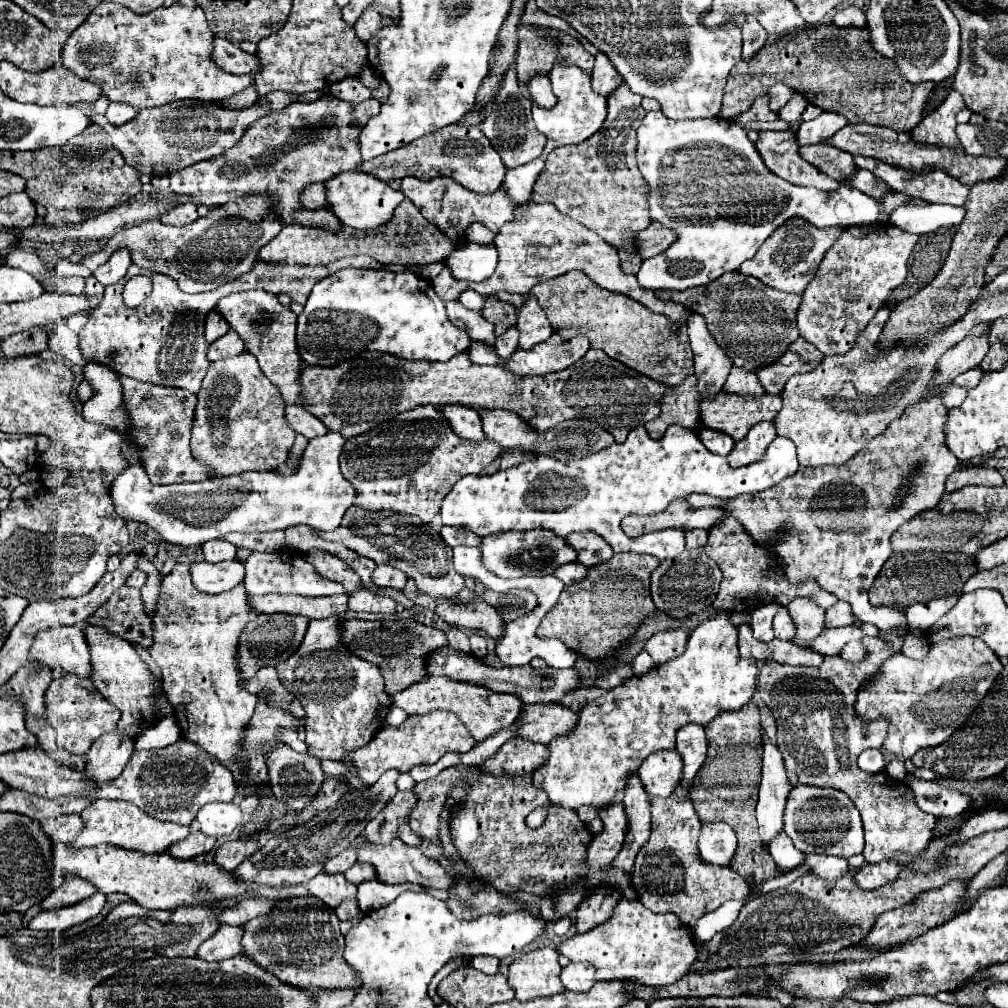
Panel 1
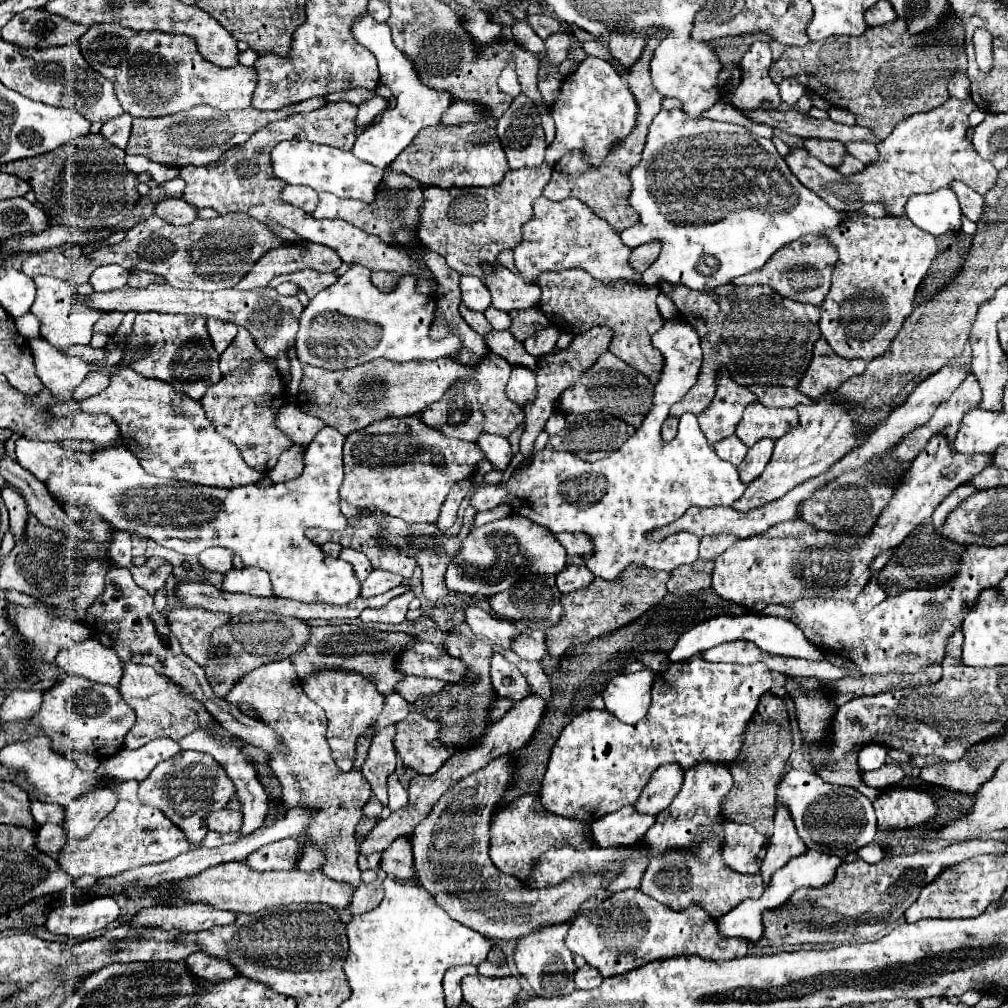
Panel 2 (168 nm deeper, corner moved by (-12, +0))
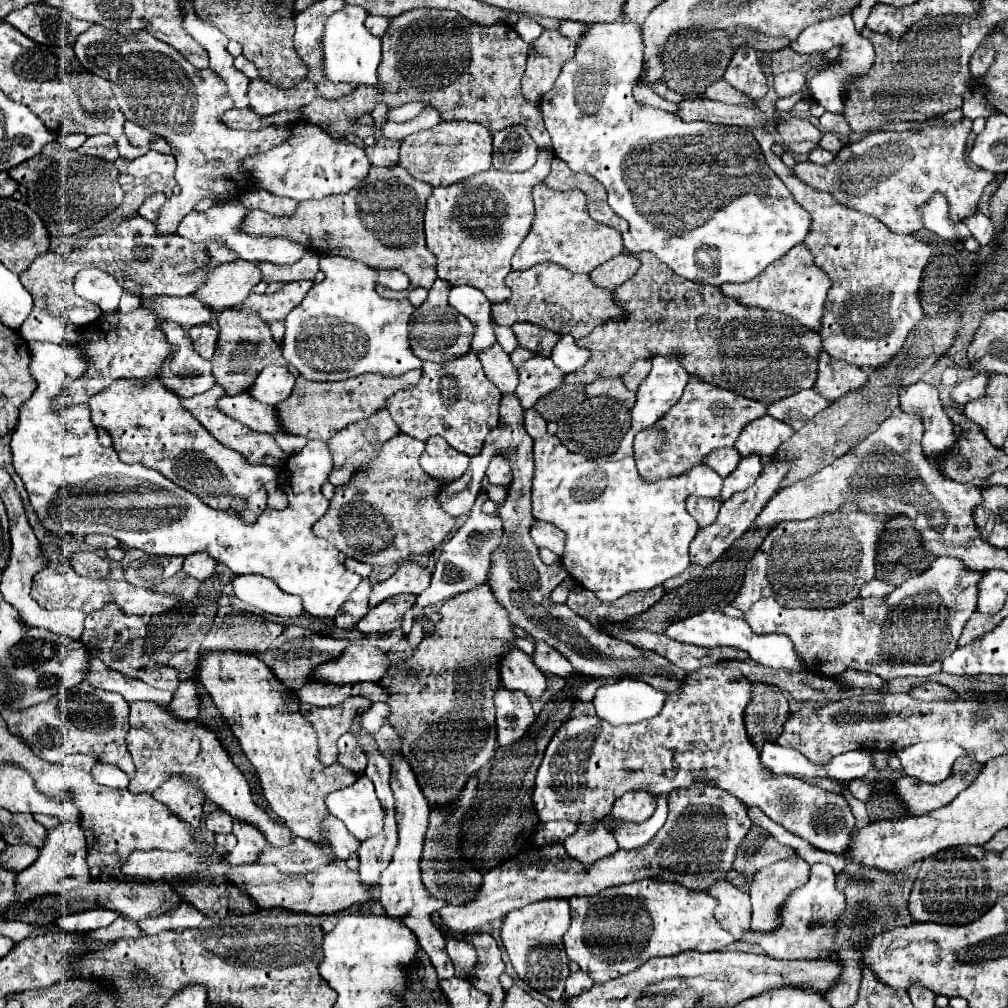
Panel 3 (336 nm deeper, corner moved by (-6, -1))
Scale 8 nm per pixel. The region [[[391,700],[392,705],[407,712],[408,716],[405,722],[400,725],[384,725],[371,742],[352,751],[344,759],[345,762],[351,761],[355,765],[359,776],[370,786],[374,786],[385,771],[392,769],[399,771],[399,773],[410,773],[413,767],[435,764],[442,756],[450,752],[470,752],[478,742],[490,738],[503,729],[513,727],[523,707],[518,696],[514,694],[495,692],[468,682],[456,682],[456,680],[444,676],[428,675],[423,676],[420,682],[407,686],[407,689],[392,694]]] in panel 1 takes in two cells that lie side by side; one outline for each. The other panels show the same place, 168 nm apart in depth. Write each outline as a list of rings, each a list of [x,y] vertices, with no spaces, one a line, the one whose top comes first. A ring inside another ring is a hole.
[[[428,676],[421,678],[407,689],[392,694],[392,705],[407,712],[407,715],[425,715],[434,710],[451,712],[461,720],[469,730],[471,737],[477,742],[490,738],[499,731],[513,727],[522,711],[522,702],[514,694],[503,694],[468,682],[456,682],[444,676]]]
[[[434,710],[425,715],[408,715],[400,725],[384,725],[365,746],[352,751],[344,761],[351,761],[359,776],[374,786],[385,771],[396,770],[399,773],[410,773],[418,765],[437,763],[442,756],[450,752],[470,752],[478,742],[471,737],[467,727],[451,712]]]

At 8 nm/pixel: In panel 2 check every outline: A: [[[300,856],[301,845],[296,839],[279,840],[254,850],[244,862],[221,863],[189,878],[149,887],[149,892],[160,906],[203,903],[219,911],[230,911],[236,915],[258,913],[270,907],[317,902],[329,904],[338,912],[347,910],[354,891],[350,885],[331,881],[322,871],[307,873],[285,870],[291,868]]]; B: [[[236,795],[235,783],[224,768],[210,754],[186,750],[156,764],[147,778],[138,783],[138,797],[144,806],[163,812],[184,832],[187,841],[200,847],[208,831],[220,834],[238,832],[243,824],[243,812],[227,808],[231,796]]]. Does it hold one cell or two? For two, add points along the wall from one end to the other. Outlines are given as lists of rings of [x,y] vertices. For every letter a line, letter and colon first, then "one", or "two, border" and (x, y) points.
A: two, border (244, 862), (251, 869), (259, 871), (271, 869), (284, 870)
B: two, border (226, 807), (216, 808), (206, 817), (208, 830)

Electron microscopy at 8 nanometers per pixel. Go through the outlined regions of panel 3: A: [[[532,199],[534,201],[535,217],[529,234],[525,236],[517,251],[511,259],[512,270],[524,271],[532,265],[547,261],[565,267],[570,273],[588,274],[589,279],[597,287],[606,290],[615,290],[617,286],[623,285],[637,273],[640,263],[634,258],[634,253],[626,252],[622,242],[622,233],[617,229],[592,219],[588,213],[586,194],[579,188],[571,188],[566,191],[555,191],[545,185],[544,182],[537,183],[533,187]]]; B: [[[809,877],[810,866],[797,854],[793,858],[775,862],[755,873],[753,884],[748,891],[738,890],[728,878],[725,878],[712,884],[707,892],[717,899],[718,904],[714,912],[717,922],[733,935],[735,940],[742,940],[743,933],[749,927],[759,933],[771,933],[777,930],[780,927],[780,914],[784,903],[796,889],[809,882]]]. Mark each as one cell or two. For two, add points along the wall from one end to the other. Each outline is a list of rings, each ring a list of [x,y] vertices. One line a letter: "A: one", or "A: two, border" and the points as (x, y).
A: two, border (625, 251), (613, 256), (587, 273)
B: two, border (748, 891), (751, 904), (750, 926)

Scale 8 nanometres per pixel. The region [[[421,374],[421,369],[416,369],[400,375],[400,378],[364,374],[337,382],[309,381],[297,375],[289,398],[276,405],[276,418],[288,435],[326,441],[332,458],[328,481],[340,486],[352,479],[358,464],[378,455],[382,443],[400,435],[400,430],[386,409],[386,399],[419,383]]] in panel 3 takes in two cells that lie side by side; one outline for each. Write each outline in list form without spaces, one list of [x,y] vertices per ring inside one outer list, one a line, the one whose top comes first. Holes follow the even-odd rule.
[[[416,369],[400,375],[400,378],[364,374],[337,382],[309,381],[297,375],[289,398],[276,405],[276,418],[288,435],[327,442],[337,431],[386,408],[386,399],[391,394],[413,387],[421,380],[421,374],[421,369]]]
[[[386,408],[377,410],[366,419],[351,423],[345,429],[337,431],[337,434],[326,442],[332,458],[332,468],[328,481],[334,486],[349,482],[353,477],[354,470],[357,470],[358,464],[363,463],[364,460],[374,459],[378,455],[382,443],[392,439],[395,435],[400,435],[400,430]]]

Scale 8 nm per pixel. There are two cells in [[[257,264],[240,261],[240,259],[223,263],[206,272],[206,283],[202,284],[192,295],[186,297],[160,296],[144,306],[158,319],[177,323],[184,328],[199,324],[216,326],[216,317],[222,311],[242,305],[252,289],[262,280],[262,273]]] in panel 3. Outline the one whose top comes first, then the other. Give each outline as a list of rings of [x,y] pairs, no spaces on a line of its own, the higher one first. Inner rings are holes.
[[[234,259],[206,272],[206,283],[192,295],[215,316],[206,322],[207,325],[216,326],[216,317],[222,311],[244,303],[252,289],[262,280],[257,264]]]
[[[193,295],[160,296],[144,306],[158,319],[177,323],[184,328],[206,324],[215,317],[212,311]]]

